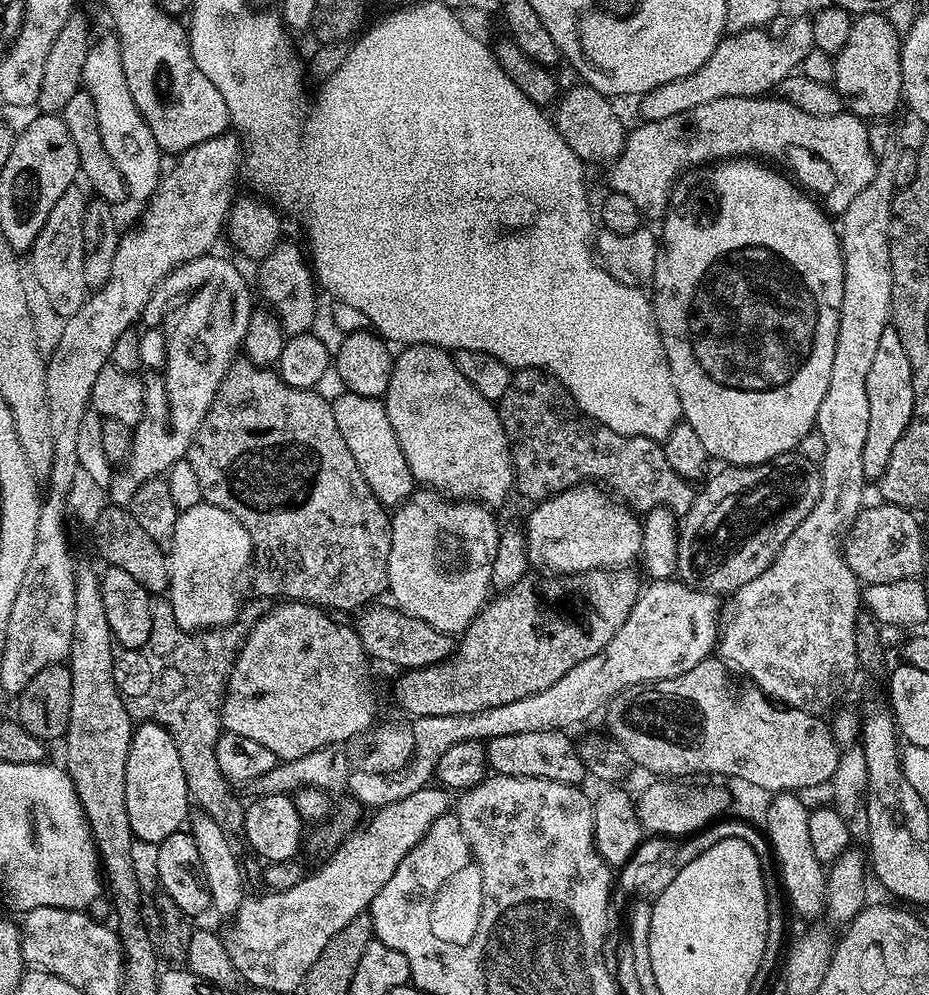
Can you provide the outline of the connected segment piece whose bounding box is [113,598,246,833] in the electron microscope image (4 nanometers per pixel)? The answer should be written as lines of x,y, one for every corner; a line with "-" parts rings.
160,598
152,606
152,625
150,638
140,648
121,651
113,662
114,682
120,692
124,708
134,715
135,712
156,714
155,723
162,725
174,738
178,746
178,758
182,758
182,774
186,774
186,786
189,797
217,824
228,832
239,833
244,827
245,805
232,794
230,781
218,770
216,757
216,739
222,731
220,705
224,703
224,693
228,687
228,676
244,645
245,629
237,626
225,626
203,632
184,632
172,613
172,606
167,599

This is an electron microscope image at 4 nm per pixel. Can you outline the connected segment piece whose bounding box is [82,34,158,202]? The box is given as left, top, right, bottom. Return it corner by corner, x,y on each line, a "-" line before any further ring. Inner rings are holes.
109,34
95,41
86,54
86,66
82,66
82,88
93,99
97,111
98,130
102,136
102,146
106,154
113,160
118,173
125,180
128,195
132,200
147,202
152,199
158,187
156,176
156,156
158,149
154,142
154,134
146,126
138,106
134,106
134,98
130,98
130,86
126,86
126,74
122,74
122,58
120,57
120,41

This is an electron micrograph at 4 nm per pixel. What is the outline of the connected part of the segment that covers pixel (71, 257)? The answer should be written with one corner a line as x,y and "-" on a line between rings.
73,186
54,202
54,210
50,210
50,218
46,218
46,226
38,234
34,246
30,250
32,256
32,276
40,283
48,304
60,315
67,318
82,310
84,301
90,295
86,286
83,270
82,222
89,201
84,198
85,189

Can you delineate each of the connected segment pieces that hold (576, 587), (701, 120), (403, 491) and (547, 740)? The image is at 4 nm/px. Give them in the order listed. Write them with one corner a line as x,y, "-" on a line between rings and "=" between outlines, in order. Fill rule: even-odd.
595,568
567,581
572,605
547,604
543,594
530,581
525,578
513,588
503,589
493,595
464,629
449,659
443,660
441,664
413,668
397,675
400,677
392,688
392,696
409,712
409,717
474,714
494,706
506,706
506,702
518,702
518,698
526,698
554,686
562,674
578,666
578,662
586,662
586,658
598,654
608,645
610,638
618,634
622,622
626,622
642,591
642,583
632,570
=
727,96
714,102
706,102
702,106
694,106
670,118
645,120
637,125
633,132
631,129
625,135
624,149
607,169
607,187
618,194
626,194
626,198
630,198
634,206
638,206
641,217
648,219
649,216
652,220
657,219
656,221
667,213
672,190
685,172
733,158
763,158
765,161
775,162
781,169
790,173
791,179
799,184
805,193
818,198
825,212
839,214
846,210
846,206
850,206
850,202
854,202
854,197
860,192
859,187
852,185
852,172
862,171
868,160
870,161
869,125
860,117
853,116
847,110
841,110
835,116
818,118
779,98
=
347,390
341,393
337,400
331,401
334,422
338,422
338,430
346,446
350,446
350,454
354,454
358,470
362,470
362,478
366,478
378,502
389,510
395,509
412,495
414,481
410,466
406,462
406,454
402,454
402,446
398,446
394,426
390,426
383,399
354,394
=
538,730
534,734
502,734
502,738
487,741
488,767
497,776
521,776
542,778
563,784
583,785
586,780
585,768
579,747
567,731
551,732

